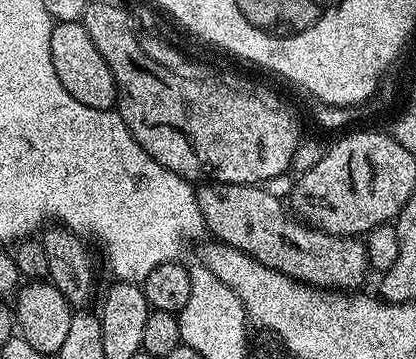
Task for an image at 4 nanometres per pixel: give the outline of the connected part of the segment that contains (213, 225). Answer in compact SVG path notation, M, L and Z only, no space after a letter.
M209 181L203 182L201 186L197 188L198 192L198 204L200 205L200 213L202 214L202 221L207 232L210 231L215 240L219 243L227 243L232 249L240 249L248 257L252 257L264 265L268 269L272 269L276 273L282 273L294 279L298 283L306 283L309 287L321 287L323 291L344 291L347 293L354 293L359 290L358 287L362 282L365 281L366 275L370 271L370 262L366 256L366 244L361 238L351 237L349 235L333 235L327 231L321 231L315 227L310 226L308 223L303 223L297 215L294 214L293 210L283 200L277 199L276 197L270 196L270 194L263 189L260 185L255 185L253 183L212 183Z

